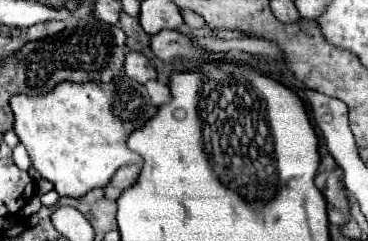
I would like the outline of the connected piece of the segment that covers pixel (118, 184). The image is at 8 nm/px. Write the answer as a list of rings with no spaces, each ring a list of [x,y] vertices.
[[[126,165],[126,167],[120,167],[114,177],[110,179],[110,183],[104,187],[104,197],[108,201],[114,201],[116,195],[120,195],[120,191],[124,191],[124,187],[130,187],[132,183],[136,183],[136,175],[140,173],[140,167],[138,165]]]

